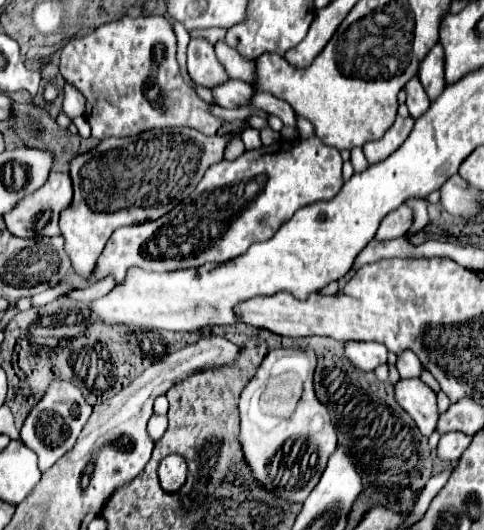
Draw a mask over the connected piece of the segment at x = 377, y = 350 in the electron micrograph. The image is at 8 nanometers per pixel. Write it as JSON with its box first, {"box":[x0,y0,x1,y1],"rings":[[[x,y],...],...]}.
{"box":[344,341,388,371],"rings":[[[348,341],[344,343],[344,353],[362,371],[372,371],[380,363],[386,363],[388,357],[386,347],[374,341]]]}

